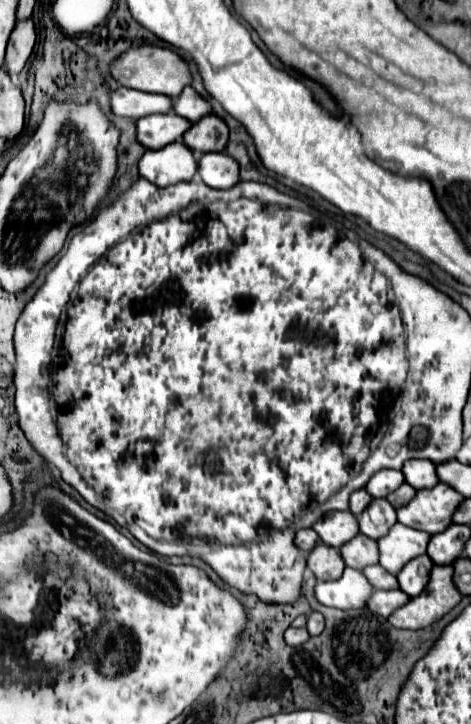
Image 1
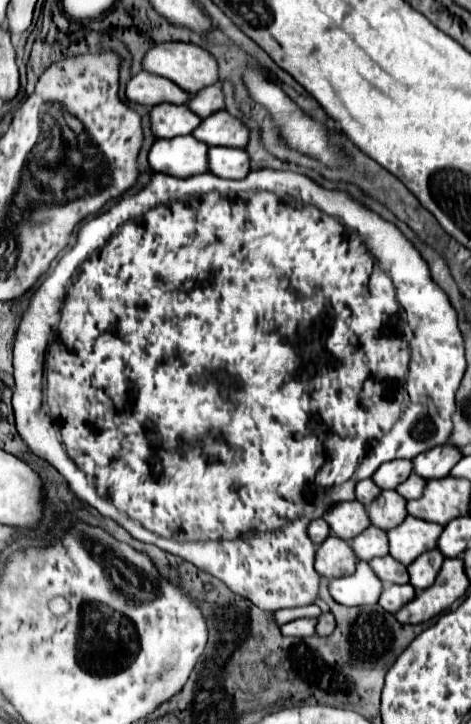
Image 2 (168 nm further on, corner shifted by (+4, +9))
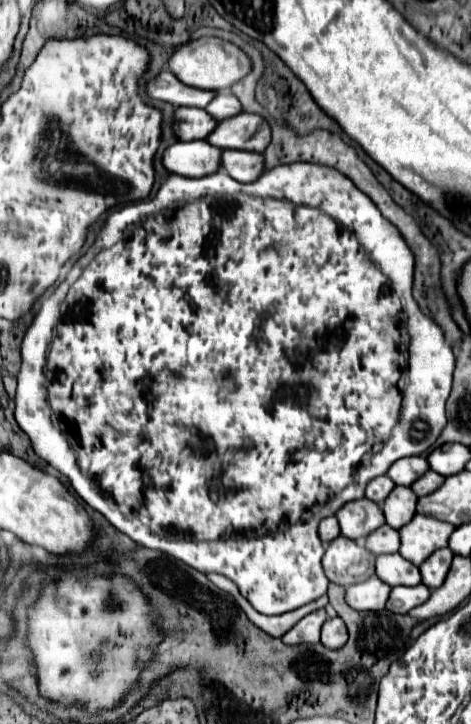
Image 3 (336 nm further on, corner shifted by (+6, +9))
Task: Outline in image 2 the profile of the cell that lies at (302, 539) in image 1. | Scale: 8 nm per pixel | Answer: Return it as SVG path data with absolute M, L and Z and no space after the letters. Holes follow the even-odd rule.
M315 519L309 527L309 535L315 545L321 545L331 535L331 527L325 523L325 519Z

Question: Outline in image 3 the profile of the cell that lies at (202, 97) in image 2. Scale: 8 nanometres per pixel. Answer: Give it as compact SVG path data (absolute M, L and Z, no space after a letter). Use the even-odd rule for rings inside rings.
M219 91L213 97L213 101L205 107L205 111L209 115L213 115L215 121L221 121L221 119L227 119L227 117L233 117L233 115L241 113L241 103L229 91Z

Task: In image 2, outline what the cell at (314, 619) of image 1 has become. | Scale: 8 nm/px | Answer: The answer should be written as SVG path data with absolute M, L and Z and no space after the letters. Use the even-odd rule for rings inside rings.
M323 613L321 617L319 617L319 623L317 623L317 633L321 635L321 637L327 637L327 635L331 635L333 631L335 631L335 617L331 615L331 613Z

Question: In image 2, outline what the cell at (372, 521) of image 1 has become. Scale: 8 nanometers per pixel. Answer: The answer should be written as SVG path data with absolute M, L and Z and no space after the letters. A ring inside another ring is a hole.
M383 491L379 499L375 499L375 503L371 503L367 509L371 523L389 531L401 525L407 517L407 499L401 497L397 491Z

